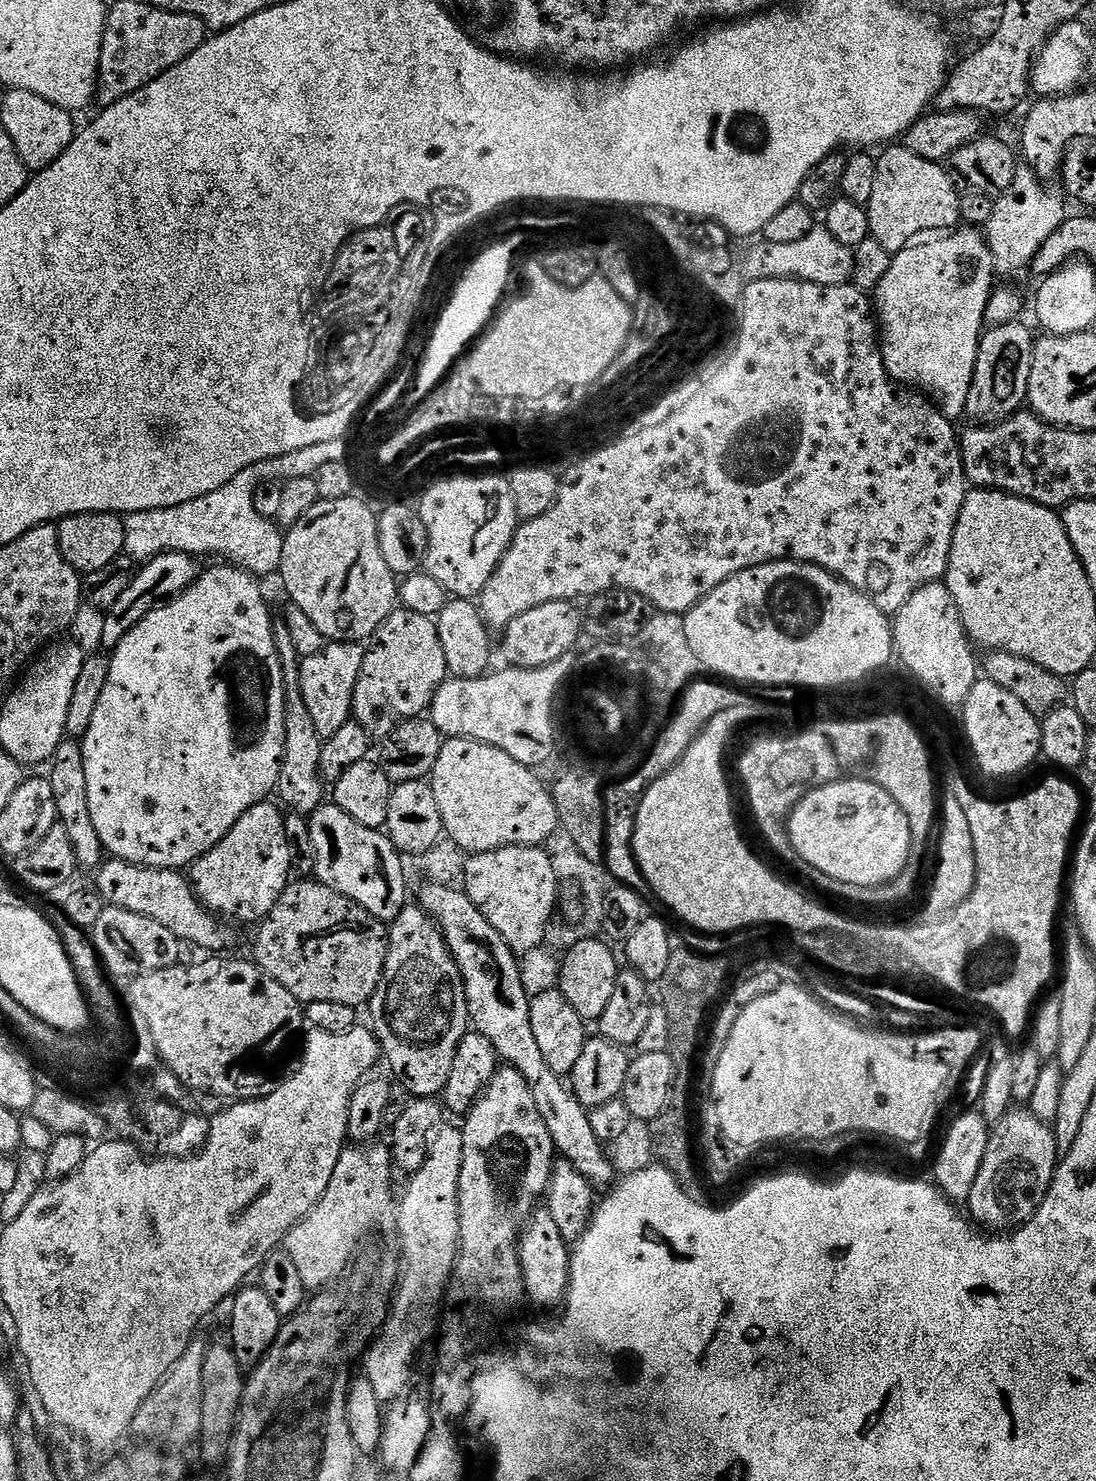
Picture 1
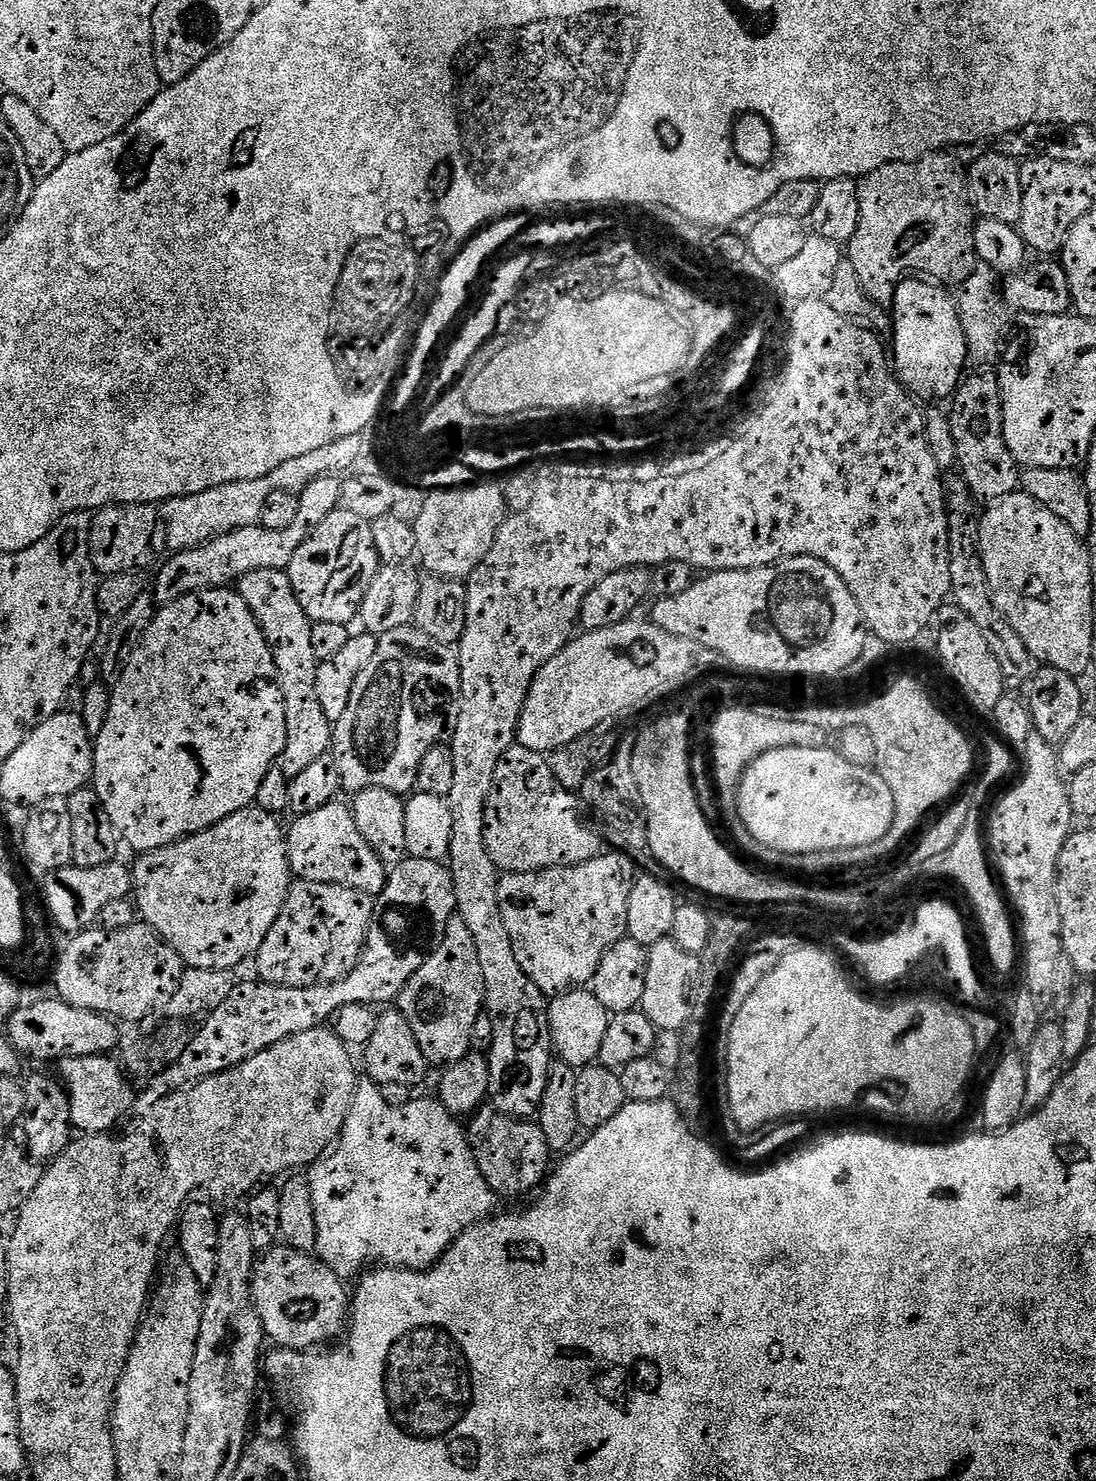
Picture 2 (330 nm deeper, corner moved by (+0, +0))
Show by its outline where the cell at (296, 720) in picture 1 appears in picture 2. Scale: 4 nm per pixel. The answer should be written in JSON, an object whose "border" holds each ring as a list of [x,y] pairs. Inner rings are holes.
{"border":[[[259,568],[256,572],[243,573],[239,584],[238,591],[256,617],[256,622],[272,650],[278,682],[308,682],[310,678],[316,678],[318,649],[312,641],[314,624],[302,610],[296,592],[288,580],[287,571]]]}

